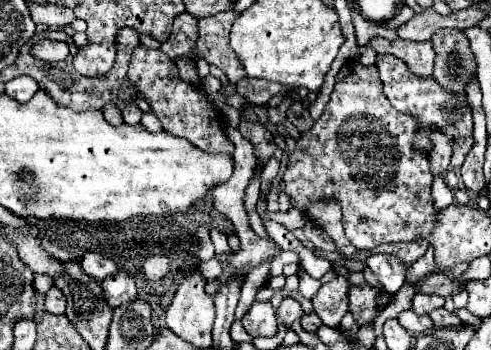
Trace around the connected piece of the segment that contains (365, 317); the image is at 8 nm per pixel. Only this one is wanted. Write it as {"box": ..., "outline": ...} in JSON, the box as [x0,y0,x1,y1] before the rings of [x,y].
{"box":[349,285,381,325],"outline":[[[353,285],[349,289],[349,311],[353,313],[355,321],[359,325],[366,325],[375,319],[375,315],[379,313],[377,311],[377,297],[381,295],[379,289],[373,289],[371,285],[363,285],[363,287],[357,287]]]}

